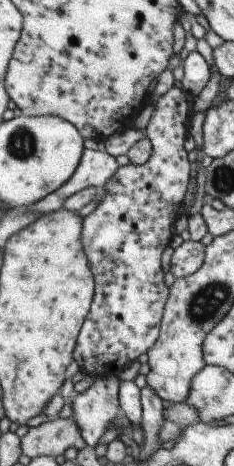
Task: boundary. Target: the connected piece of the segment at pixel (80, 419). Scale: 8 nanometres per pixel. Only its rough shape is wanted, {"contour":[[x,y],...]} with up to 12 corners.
{"contour":[[110,374],[72,401],[89,446],[120,417],[119,381]]}

